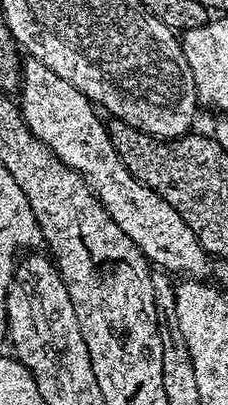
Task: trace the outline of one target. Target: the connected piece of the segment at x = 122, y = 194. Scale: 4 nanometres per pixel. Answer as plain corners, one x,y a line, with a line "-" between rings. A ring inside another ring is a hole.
28,58
22,64
21,110
23,120
29,125
31,132
45,145
49,145
49,149
53,149
53,153
57,153
57,157
61,157
61,161
69,165
69,169
83,177
101,201
103,208
113,217
113,221
121,225
121,233
125,233
125,237
129,237
129,241
133,241
133,245
141,249
148,263
164,272
174,273
176,276
179,274
179,277
206,280
209,256
197,241
193,229
185,225
181,213
177,213
177,209
173,209
169,201
162,199
156,191
149,189
141,180
136,179
133,173
129,173
121,157
117,157
117,149
113,149
106,122
94,112
94,107
95,104
87,96
81,94
73,85
69,85
65,77
57,77
57,73
53,73
53,69
49,69
41,61

